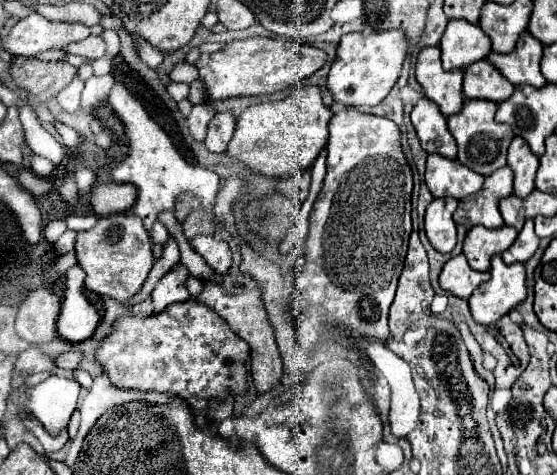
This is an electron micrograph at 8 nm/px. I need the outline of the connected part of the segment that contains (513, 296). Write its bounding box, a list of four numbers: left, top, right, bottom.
[469,255,527,325]

